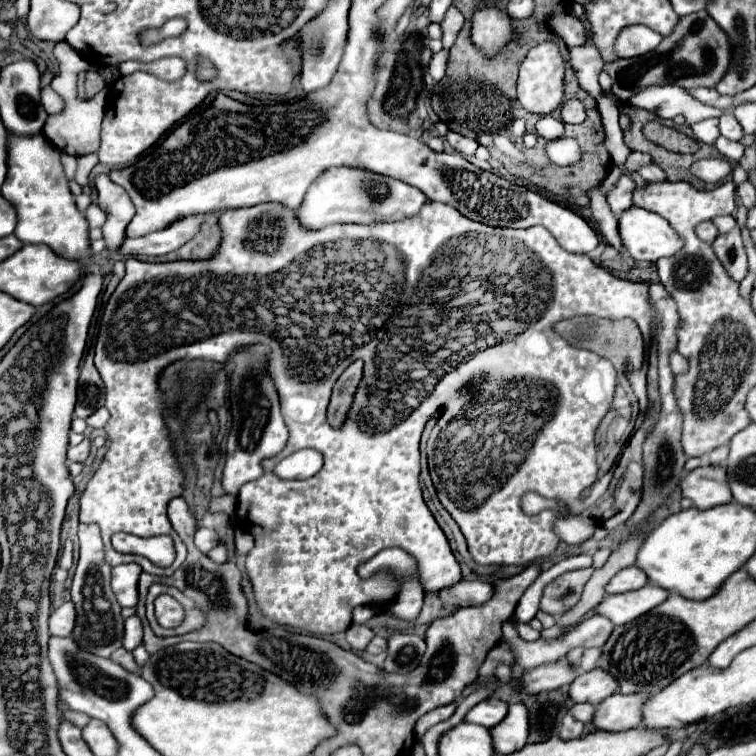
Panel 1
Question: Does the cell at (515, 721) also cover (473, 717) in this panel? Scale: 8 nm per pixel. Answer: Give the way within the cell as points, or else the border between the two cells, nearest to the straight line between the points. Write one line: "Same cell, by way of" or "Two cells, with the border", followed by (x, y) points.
Two cells, with the border (490, 730), (493, 727), (495, 727), (495, 725), (501, 723), (503, 719), (505, 719), (510, 705)

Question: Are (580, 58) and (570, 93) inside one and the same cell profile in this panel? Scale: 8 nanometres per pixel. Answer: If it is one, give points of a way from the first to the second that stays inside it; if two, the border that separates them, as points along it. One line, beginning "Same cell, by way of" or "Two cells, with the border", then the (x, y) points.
Two cells, with the border (571, 66), (574, 69), (574, 72), (576, 73), (580, 88), (582, 88), (582, 90), (587, 91), (588, 94)

